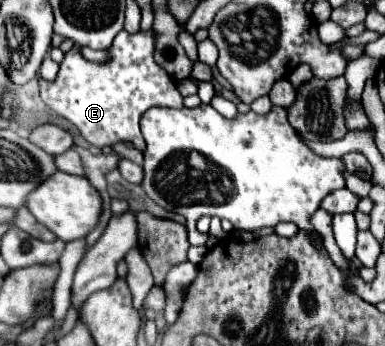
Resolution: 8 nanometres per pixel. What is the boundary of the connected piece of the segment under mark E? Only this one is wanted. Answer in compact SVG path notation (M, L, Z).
M120 31L110 47L110 55L112 59L104 65L90 63L82 57L80 47L74 45L64 53L56 81L40 81L40 95L54 113L76 125L82 137L94 147L124 141L142 151L146 143L138 127L138 117L150 107L184 107L184 97L178 93L174 79L154 63L152 31L136 35Z

